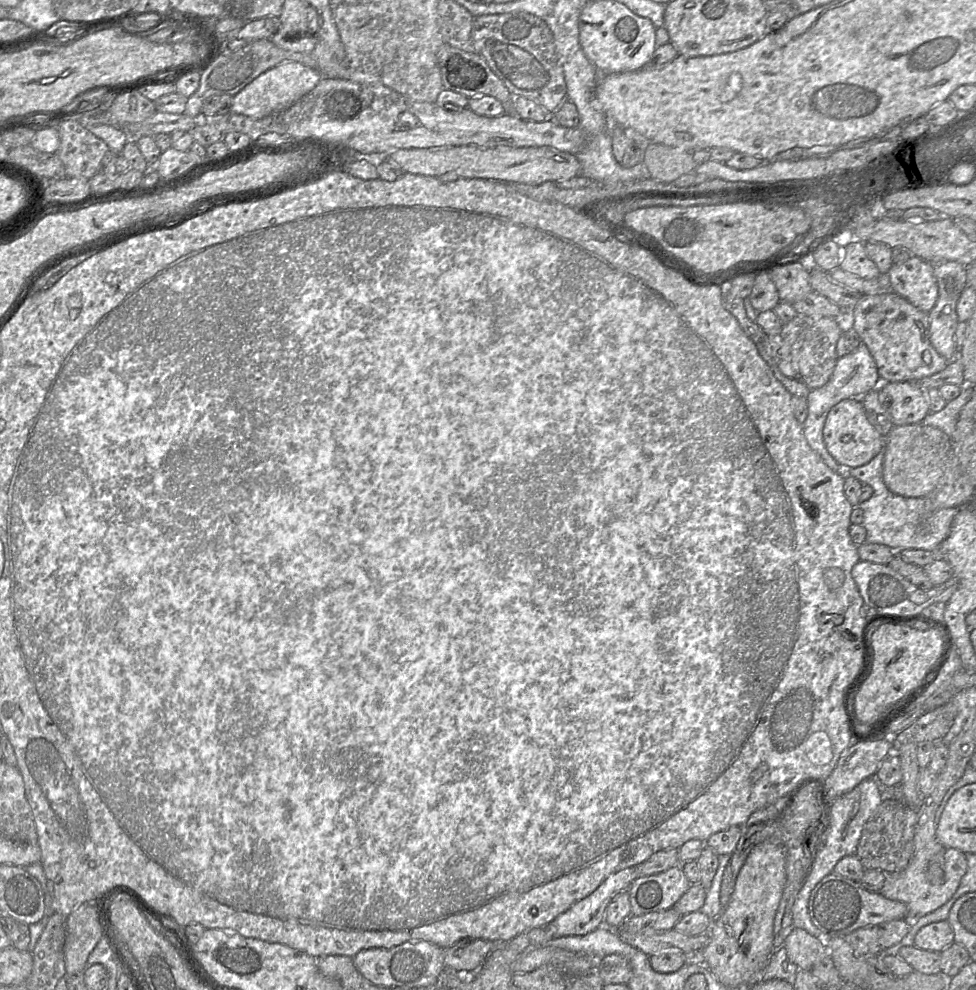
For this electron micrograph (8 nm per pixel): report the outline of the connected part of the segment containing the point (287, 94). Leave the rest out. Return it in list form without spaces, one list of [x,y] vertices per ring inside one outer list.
[[[281,63],[259,75],[237,93],[233,97],[231,112],[252,119],[261,119],[272,113],[283,111],[311,92],[322,77],[316,69],[300,63]]]

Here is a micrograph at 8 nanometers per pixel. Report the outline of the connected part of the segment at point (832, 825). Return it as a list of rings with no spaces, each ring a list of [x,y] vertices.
[[[870,777],[865,779],[860,784],[858,784],[855,788],[853,788],[851,791],[832,800],[830,823],[829,823],[829,828],[826,831],[825,843],[822,846],[822,849],[820,849],[816,854],[813,865],[811,866],[811,871],[808,877],[804,880],[802,888],[797,894],[795,903],[792,907],[793,927],[803,929],[806,932],[808,932],[810,935],[820,940],[825,940],[826,938],[832,938],[832,937],[824,938],[824,934],[812,923],[808,912],[808,902],[809,902],[810,894],[814,889],[814,887],[824,877],[826,877],[827,875],[833,872],[834,866],[837,864],[839,860],[841,860],[845,856],[856,855],[858,843],[862,835],[862,830],[865,824],[870,819],[870,817],[874,814],[874,812],[882,802],[883,799],[881,795],[881,784],[875,777]]]

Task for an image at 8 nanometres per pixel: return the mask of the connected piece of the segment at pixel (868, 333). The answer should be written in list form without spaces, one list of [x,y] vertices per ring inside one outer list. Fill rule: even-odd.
[[[894,292],[863,294],[849,312],[849,324],[875,360],[882,383],[916,382],[946,368],[946,360],[930,341],[929,313]]]

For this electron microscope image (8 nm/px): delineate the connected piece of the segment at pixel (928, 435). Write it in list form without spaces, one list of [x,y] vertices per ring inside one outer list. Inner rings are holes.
[[[922,423],[893,426],[885,437],[883,479],[894,494],[924,497],[931,493],[943,476],[951,451],[951,438],[943,431]]]

